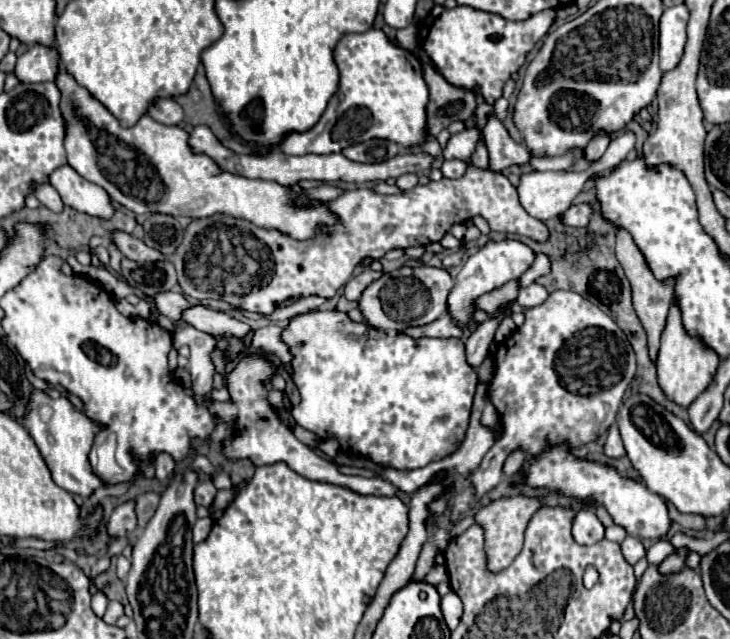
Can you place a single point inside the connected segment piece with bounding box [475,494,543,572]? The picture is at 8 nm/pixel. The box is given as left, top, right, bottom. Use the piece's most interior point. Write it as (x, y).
(504, 520)

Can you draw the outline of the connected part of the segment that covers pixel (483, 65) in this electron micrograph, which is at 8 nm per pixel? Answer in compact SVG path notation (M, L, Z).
M435 6L429 12L429 20L419 30L419 42L425 48L427 56L435 62L435 66L439 68L439 72L447 80L451 80L451 84L455 84L459 88L481 90L485 102L493 104L497 98L501 98L503 84L511 78L511 74L515 74L523 66L527 54L547 34L547 30L551 28L553 20L555 20L555 10L543 10L543 12L527 18L527 20L511 22L511 20L501 18L499 14L475 10L471 6L455 6L453 10L445 10L445 8Z

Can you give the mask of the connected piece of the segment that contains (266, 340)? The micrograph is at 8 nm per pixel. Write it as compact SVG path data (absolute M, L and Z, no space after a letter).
M267 326L267 328L255 330L253 332L253 348L267 352L267 354L273 354L283 364L289 364L293 360L293 354L291 354L289 346L283 342L281 334L283 332L279 326Z

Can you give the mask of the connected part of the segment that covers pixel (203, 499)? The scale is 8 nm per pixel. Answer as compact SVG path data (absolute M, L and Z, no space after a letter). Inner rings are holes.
M199 482L197 488L195 488L195 492L193 492L195 504L207 508L207 506L213 502L215 494L217 494L217 488L213 486L213 482Z

